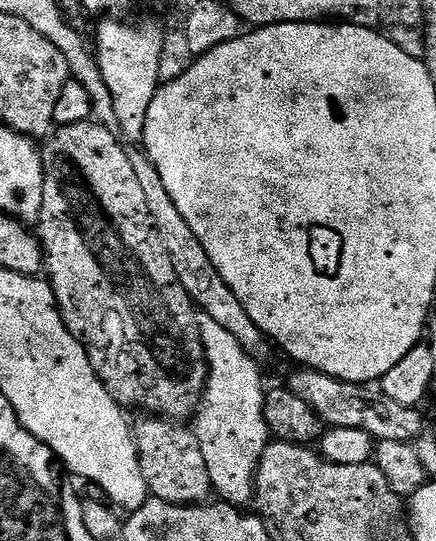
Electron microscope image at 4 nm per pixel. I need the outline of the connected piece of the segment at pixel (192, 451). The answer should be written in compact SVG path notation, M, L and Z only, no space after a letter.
M145 418L141 425L136 425L135 439L141 457L141 469L145 480L149 483L149 491L156 499L165 500L168 504L183 504L186 506L201 506L212 497L215 492L213 478L207 468L205 455L201 449L202 441L196 440L180 423L164 418Z

